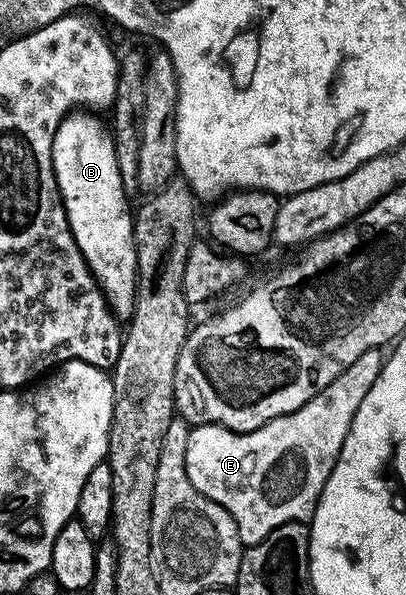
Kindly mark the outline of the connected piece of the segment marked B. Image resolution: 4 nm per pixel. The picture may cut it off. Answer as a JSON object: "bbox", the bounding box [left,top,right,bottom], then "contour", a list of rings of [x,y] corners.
{"bbox":[53,112,137,319],"contour":[[[70,112],[53,137],[53,171],[75,244],[118,319],[133,315],[137,295],[134,211],[119,176],[112,133],[93,112]]]}

